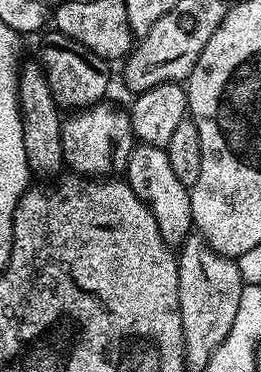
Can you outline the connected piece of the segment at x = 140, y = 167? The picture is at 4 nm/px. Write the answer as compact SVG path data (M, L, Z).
M144 144L134 145L129 163L123 171L123 178L133 189L135 196L139 196L143 204L147 204L151 216L155 216L155 224L159 224L161 239L171 248L180 247L194 229L189 199L190 187L179 184L175 172L171 169L171 160L164 148Z

